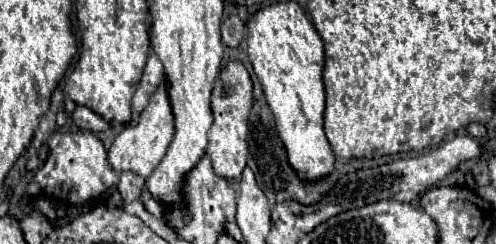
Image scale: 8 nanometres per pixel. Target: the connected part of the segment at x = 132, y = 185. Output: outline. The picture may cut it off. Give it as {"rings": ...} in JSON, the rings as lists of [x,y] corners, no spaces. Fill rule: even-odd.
{"rings":[[[120,173],[120,183],[118,183],[118,191],[122,195],[122,201],[124,203],[132,203],[134,199],[140,197],[140,191],[142,191],[142,183],[144,179],[138,177],[138,175],[132,175],[132,173]]]}

